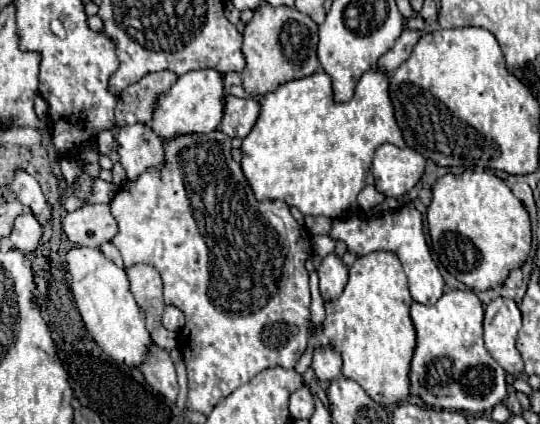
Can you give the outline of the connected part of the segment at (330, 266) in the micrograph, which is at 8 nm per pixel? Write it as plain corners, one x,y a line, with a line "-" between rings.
327,255
319,267
319,291
323,301
335,301
347,285
347,269
339,257

